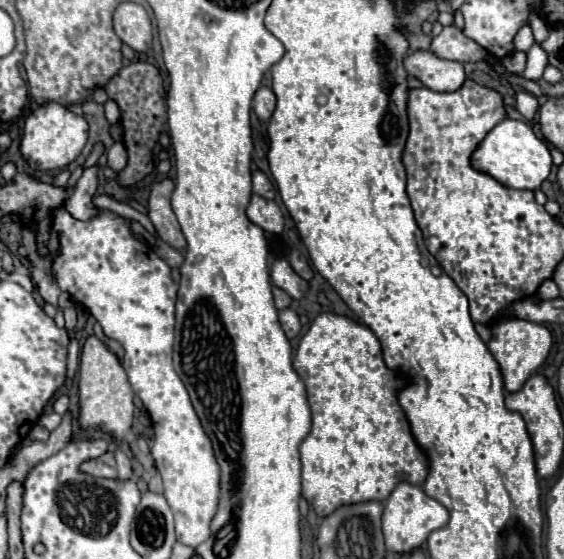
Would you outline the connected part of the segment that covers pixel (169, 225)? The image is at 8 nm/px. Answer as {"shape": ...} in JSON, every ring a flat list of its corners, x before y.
{"shape":[[163,180,153,186,151,196,149,196,149,220,155,226,157,236,167,242,169,246,183,250,185,248,185,238,181,234,181,226,171,210,171,194,173,194,173,180]]}

